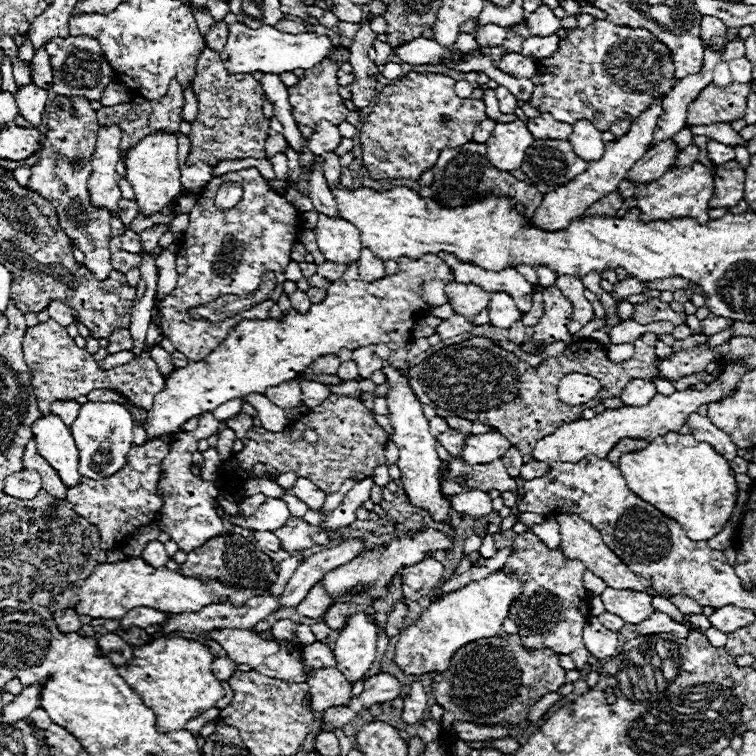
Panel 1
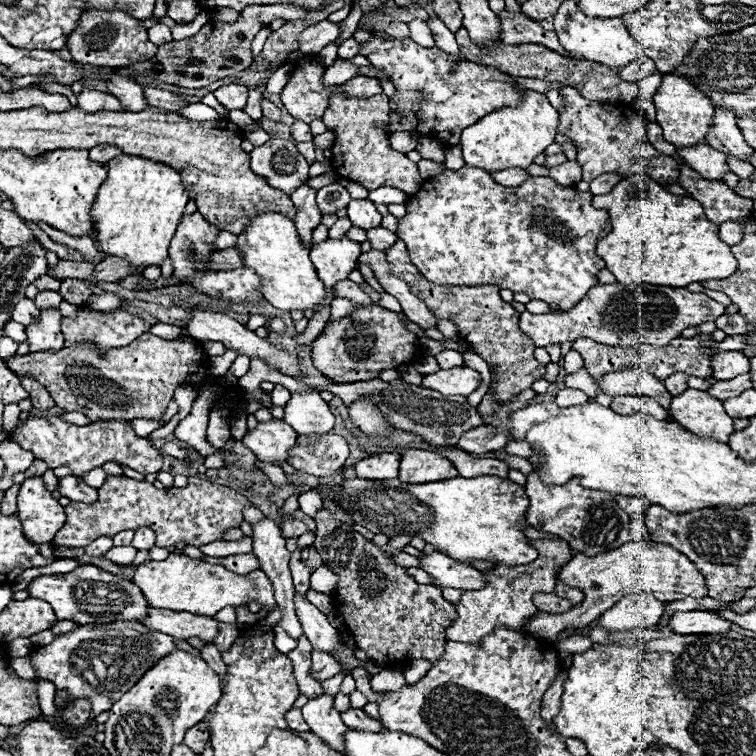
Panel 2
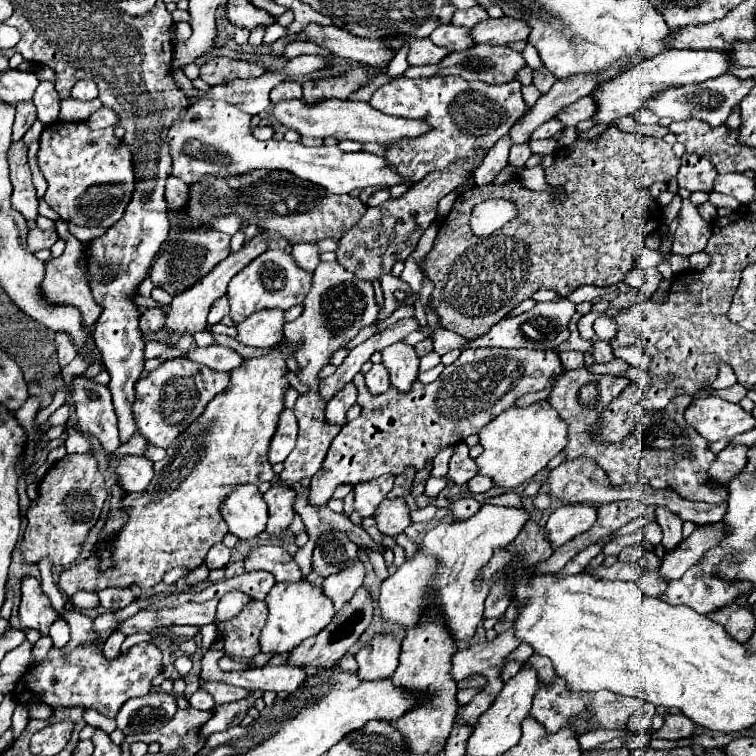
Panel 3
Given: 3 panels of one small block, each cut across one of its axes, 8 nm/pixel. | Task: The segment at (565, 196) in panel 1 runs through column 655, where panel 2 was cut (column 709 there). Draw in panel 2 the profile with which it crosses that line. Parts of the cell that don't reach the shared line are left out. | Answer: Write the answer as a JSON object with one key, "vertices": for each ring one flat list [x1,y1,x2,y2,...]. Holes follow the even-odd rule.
{"vertices":[[664,74,662,86,654,94,654,104,656,104,656,122,662,126,666,142,672,142,676,150,690,148,698,142,706,142,706,134,712,128,714,106,694,86,688,86,684,78,674,74]]}

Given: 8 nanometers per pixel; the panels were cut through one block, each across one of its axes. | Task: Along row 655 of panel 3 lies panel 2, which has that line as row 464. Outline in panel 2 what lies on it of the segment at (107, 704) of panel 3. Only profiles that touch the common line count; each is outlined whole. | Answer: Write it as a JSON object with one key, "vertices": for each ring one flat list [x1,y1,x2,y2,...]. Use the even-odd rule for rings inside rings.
{"vertices":[[30,416,26,422,18,422,10,438,18,442,24,450,34,452,34,456,44,460,48,468,68,466,74,470,76,476,82,476,84,472,104,464,106,460,114,460,140,474,154,474,162,466,162,458,154,458,152,442,148,442,146,438,138,438,130,422,112,420,112,422,92,422,86,426,74,426,58,416,42,416,42,418]]}

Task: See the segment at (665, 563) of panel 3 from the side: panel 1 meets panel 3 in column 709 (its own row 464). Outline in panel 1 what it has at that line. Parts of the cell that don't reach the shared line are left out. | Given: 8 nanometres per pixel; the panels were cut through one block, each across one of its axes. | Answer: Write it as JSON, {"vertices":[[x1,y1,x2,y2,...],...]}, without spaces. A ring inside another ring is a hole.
{"vertices":[[532,460,532,462,528,462,528,464,522,466,520,476,524,480,532,480,532,478,540,478,540,476,548,474,548,470,550,470,550,464,548,462,536,462,536,460]]}

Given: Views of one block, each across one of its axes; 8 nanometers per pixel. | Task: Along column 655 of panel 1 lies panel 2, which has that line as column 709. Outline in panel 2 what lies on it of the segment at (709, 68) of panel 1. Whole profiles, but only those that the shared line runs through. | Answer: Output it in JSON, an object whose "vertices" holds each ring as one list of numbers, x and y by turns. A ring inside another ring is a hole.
{"vertices":[[716,108,712,124,714,128,708,132,708,144,714,150,740,160,750,160,754,156,754,150,744,142,740,128,736,126,736,116,732,112]]}

